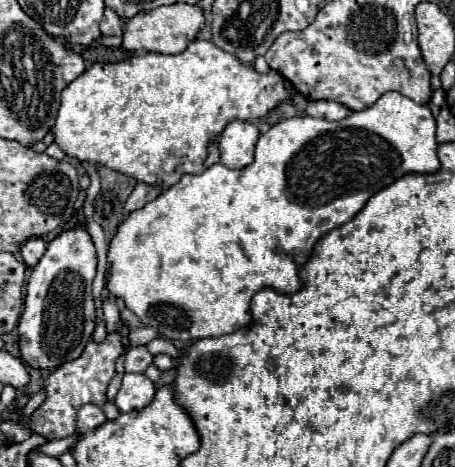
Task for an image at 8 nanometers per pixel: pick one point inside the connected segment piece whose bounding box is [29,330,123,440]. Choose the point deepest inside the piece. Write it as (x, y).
(84, 380)

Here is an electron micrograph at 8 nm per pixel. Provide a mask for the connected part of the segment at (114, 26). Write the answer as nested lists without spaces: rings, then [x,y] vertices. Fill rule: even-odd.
[[[105,8],[105,16],[101,22],[101,34],[103,36],[121,36],[121,32],[123,32],[121,26],[123,26],[123,20],[111,8]]]

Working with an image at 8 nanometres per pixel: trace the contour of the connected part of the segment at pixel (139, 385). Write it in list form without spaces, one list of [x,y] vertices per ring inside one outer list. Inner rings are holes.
[[[125,374],[121,388],[115,396],[115,406],[119,412],[143,410],[151,404],[155,396],[155,386],[145,374]]]

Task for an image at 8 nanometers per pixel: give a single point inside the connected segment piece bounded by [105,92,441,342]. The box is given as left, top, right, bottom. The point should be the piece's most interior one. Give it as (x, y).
(187, 264)

